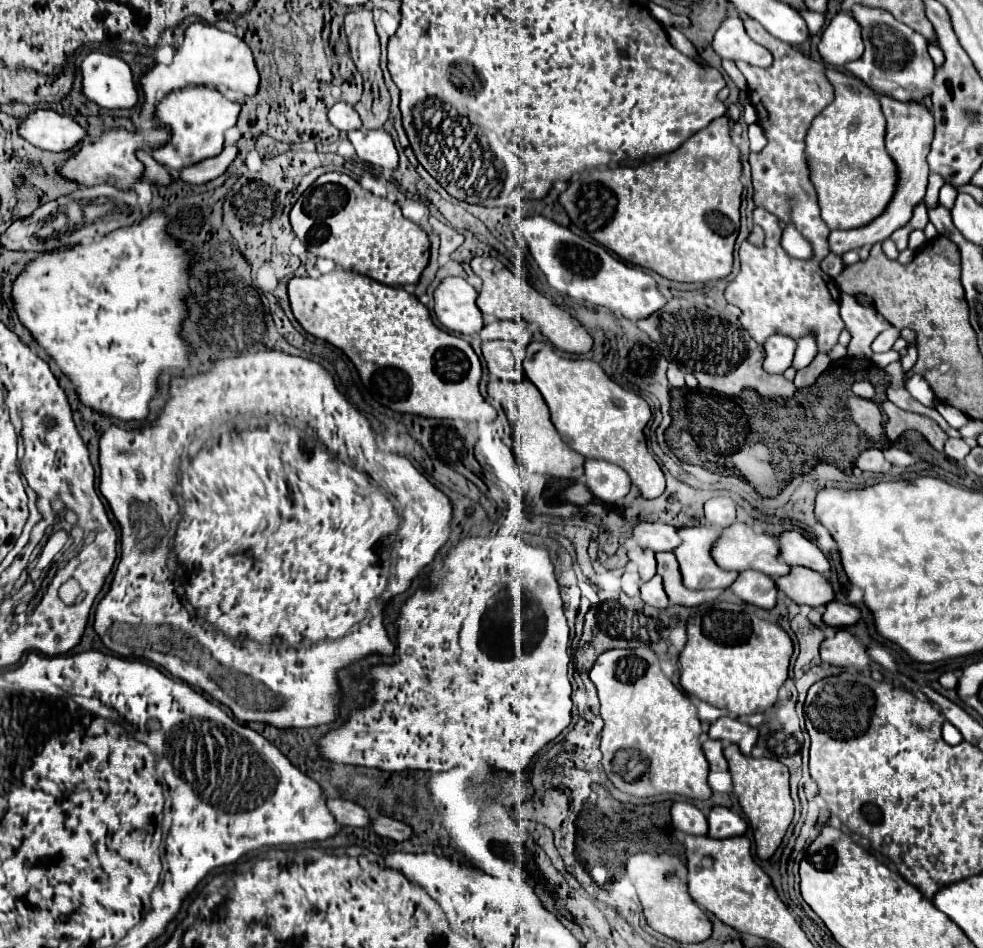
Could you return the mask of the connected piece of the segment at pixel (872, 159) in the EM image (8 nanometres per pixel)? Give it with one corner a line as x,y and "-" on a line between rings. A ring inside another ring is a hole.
834,68
826,70
826,76
836,90
836,100
828,108
824,108
824,114
818,114
814,118
806,136
806,154
808,154
810,172
812,172
812,182
818,192
822,220
828,224
830,230
860,228
864,224
870,224
874,218
878,218
886,210
888,202
892,200
896,192
898,170
884,146
886,120
880,110
876,92
864,86
864,82
860,82
856,76
844,74

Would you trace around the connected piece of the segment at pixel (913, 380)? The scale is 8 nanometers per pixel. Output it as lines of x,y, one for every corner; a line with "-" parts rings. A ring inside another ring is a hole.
920,374
910,376
910,378
906,380
906,388
908,388
908,392
910,392
916,400
920,400
922,404
926,404
926,406
936,406
936,404
938,404
938,398
936,398
934,392
930,390
928,382
924,380
924,376
920,376

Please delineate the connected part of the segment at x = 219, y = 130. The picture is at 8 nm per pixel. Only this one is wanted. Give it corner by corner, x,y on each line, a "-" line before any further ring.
182,88
176,92
170,92
158,106
156,106
156,120
158,124
164,124
172,128
172,138
162,148
154,150
154,160
162,162
170,170
180,172
186,166
192,166
204,158
218,156
224,148
224,132
232,128
238,120
240,106
232,100
226,100
216,88

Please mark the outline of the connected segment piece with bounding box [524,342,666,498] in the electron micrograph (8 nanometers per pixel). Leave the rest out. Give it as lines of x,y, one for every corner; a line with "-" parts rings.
530,342
524,360
526,378
544,396
552,422
562,440
584,458
600,458
624,468
644,498
658,498
664,492
664,472
646,448
644,426
650,420
648,402
633,390
620,388
592,360
566,360
544,342

